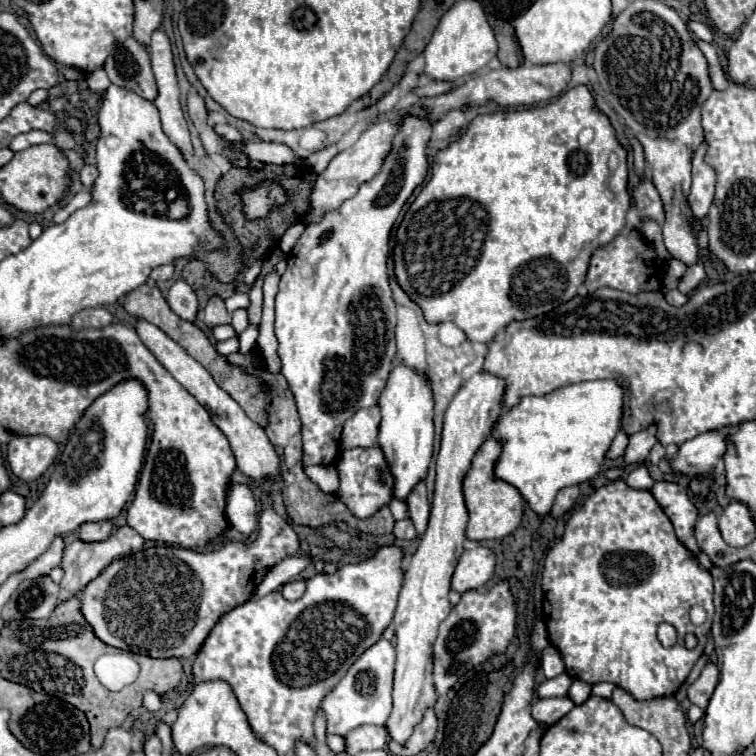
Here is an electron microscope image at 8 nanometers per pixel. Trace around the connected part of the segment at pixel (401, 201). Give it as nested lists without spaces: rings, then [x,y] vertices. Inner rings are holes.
[[[407,114],[401,118],[399,122],[399,130],[393,138],[393,146],[391,146],[391,152],[387,154],[387,158],[383,160],[383,166],[379,170],[379,174],[367,182],[363,182],[363,186],[359,186],[359,192],[345,200],[335,212],[329,212],[323,216],[321,222],[317,224],[309,224],[305,228],[305,232],[301,234],[301,238],[297,240],[295,248],[289,252],[287,256],[287,270],[285,274],[281,276],[279,280],[279,292],[277,292],[277,298],[275,298],[275,336],[279,340],[279,358],[281,358],[281,374],[287,378],[289,382],[289,388],[293,390],[293,396],[295,396],[295,404],[297,404],[297,410],[299,410],[299,416],[301,416],[301,422],[303,422],[303,466],[315,466],[315,464],[321,464],[321,466],[333,466],[337,462],[337,456],[341,452],[341,446],[339,446],[339,438],[341,438],[341,430],[343,430],[343,424],[347,418],[351,418],[357,410],[361,408],[367,408],[367,406],[373,406],[377,404],[377,398],[381,394],[381,390],[385,388],[385,382],[387,382],[387,376],[393,368],[393,358],[395,358],[395,324],[397,324],[397,304],[393,302],[393,296],[391,296],[391,286],[389,286],[389,274],[387,274],[387,258],[389,258],[389,236],[391,236],[391,228],[401,212],[401,208],[405,206],[405,202],[409,200],[409,196],[413,194],[413,190],[423,184],[425,176],[427,176],[427,168],[429,168],[429,162],[427,162],[427,142],[431,138],[431,132],[433,132],[433,124],[429,122],[429,116],[417,116],[417,114]]]

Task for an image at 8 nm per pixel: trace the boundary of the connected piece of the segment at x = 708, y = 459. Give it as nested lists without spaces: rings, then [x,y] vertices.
[[[703,432],[693,440],[679,446],[675,458],[671,460],[673,470],[687,476],[703,476],[713,472],[719,458],[725,454],[725,436],[717,432]]]

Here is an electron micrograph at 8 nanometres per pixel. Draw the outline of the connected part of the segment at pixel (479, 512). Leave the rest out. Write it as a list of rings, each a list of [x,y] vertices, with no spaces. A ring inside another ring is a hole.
[[[487,438],[483,442],[483,446],[479,448],[479,452],[473,458],[473,464],[469,468],[469,472],[465,474],[463,480],[463,494],[467,488],[467,510],[469,510],[469,524],[467,524],[467,538],[471,540],[493,540],[493,538],[503,538],[507,534],[511,534],[523,518],[523,496],[519,494],[519,490],[511,484],[507,484],[505,480],[495,476],[495,462],[499,460],[503,446],[497,438]]]

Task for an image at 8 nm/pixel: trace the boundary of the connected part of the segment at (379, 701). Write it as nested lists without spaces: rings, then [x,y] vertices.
[[[381,638],[377,644],[373,644],[361,654],[361,658],[349,668],[349,672],[341,678],[341,682],[321,702],[321,712],[327,722],[327,734],[347,736],[357,726],[363,724],[383,726],[387,722],[391,714],[393,666],[395,666],[395,648],[385,638]]]

